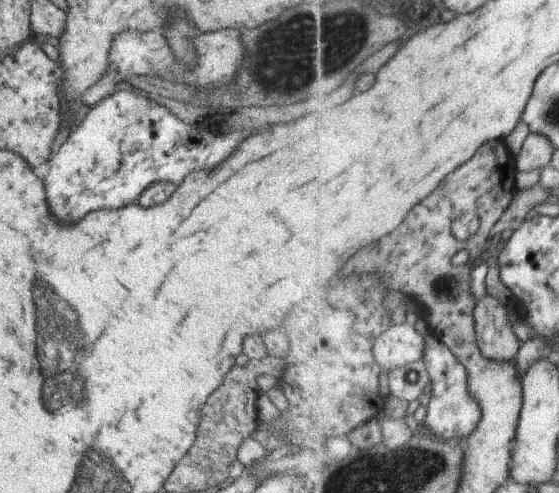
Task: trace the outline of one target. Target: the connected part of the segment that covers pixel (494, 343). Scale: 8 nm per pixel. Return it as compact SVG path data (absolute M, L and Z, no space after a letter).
M485 293L475 306L477 341L483 355L497 361L512 361L521 341L512 330L506 305Z

